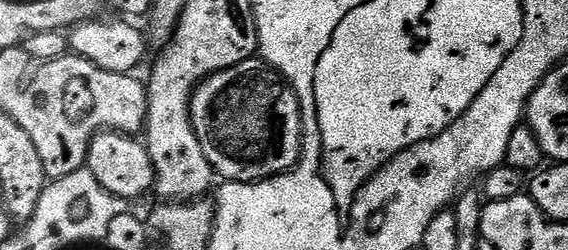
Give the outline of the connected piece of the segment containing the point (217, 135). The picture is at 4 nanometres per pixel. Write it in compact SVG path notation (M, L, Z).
M251 57L243 64L235 64L235 68L227 68L206 78L193 92L191 109L199 144L203 144L203 152L207 152L214 175L226 182L262 182L276 174L287 173L301 159L301 144L305 136L301 102L292 86L260 57Z

